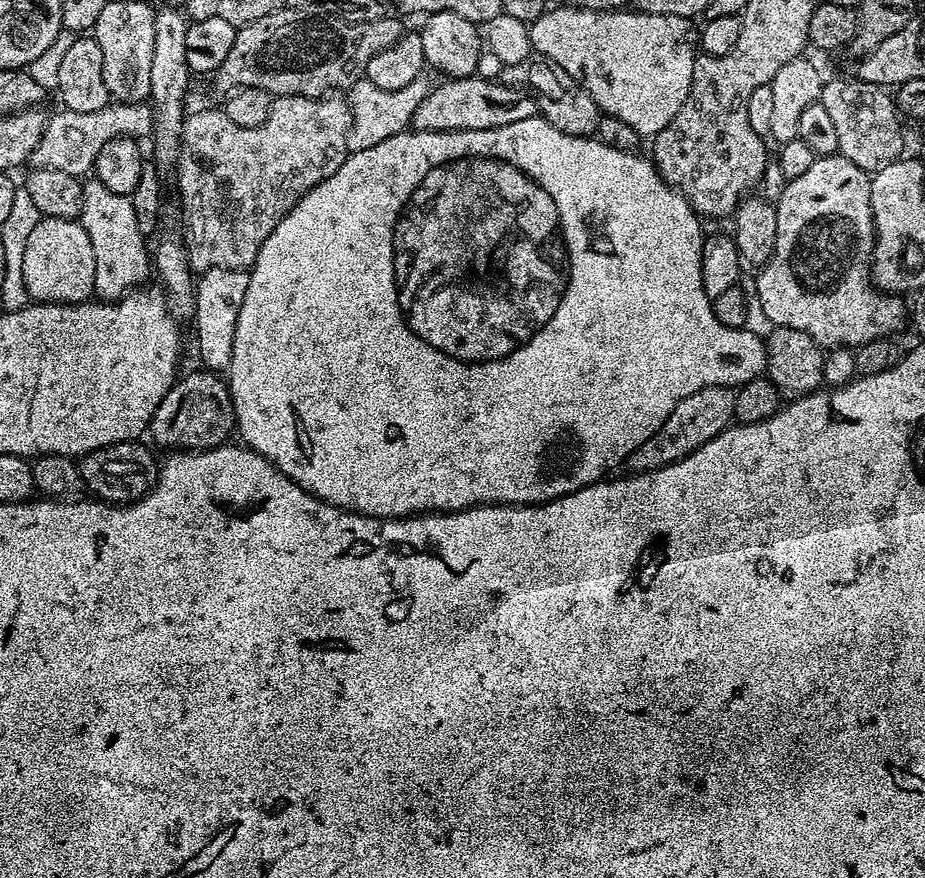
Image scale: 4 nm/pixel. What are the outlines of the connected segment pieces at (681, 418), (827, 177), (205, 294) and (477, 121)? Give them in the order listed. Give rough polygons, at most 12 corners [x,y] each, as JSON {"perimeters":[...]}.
{"perimeters":[[[706,386],[628,455],[653,472],[706,446],[734,420],[735,391]],[[817,156],[776,204],[754,294],[825,350],[892,338],[872,181]],[[215,268],[196,286],[196,352],[227,373],[248,272]],[[448,78],[412,116],[418,132],[490,130],[537,115],[523,88]]]}

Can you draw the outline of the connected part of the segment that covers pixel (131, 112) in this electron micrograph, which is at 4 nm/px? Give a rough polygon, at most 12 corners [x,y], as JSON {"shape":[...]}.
{"shape":[[148,102],[47,117],[32,168],[84,178],[121,137],[152,134]]}

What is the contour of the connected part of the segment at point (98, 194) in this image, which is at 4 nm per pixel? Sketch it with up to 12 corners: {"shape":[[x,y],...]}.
{"shape":[[97,178],[78,219],[94,246],[95,295],[147,281],[150,244],[128,196]]}

